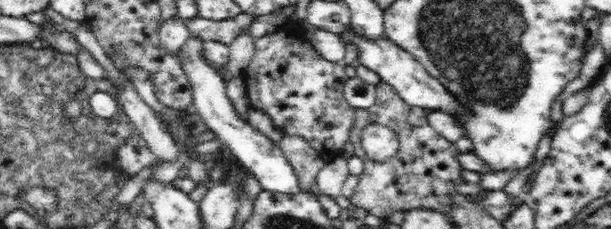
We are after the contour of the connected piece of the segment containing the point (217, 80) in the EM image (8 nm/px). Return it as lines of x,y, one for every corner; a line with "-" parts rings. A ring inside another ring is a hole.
190,36
182,46
185,49
185,72
193,83
193,104
191,108
204,119
210,130
218,134
218,139
226,144
230,151
241,161
241,165
248,173
258,179
263,190
280,193
302,192
297,186
297,179
280,148
280,144
272,141
268,136
260,133
260,129
254,128
249,122
242,121
236,112
228,96
226,96
225,83
221,80
218,70
208,64
204,58
202,49
202,36

